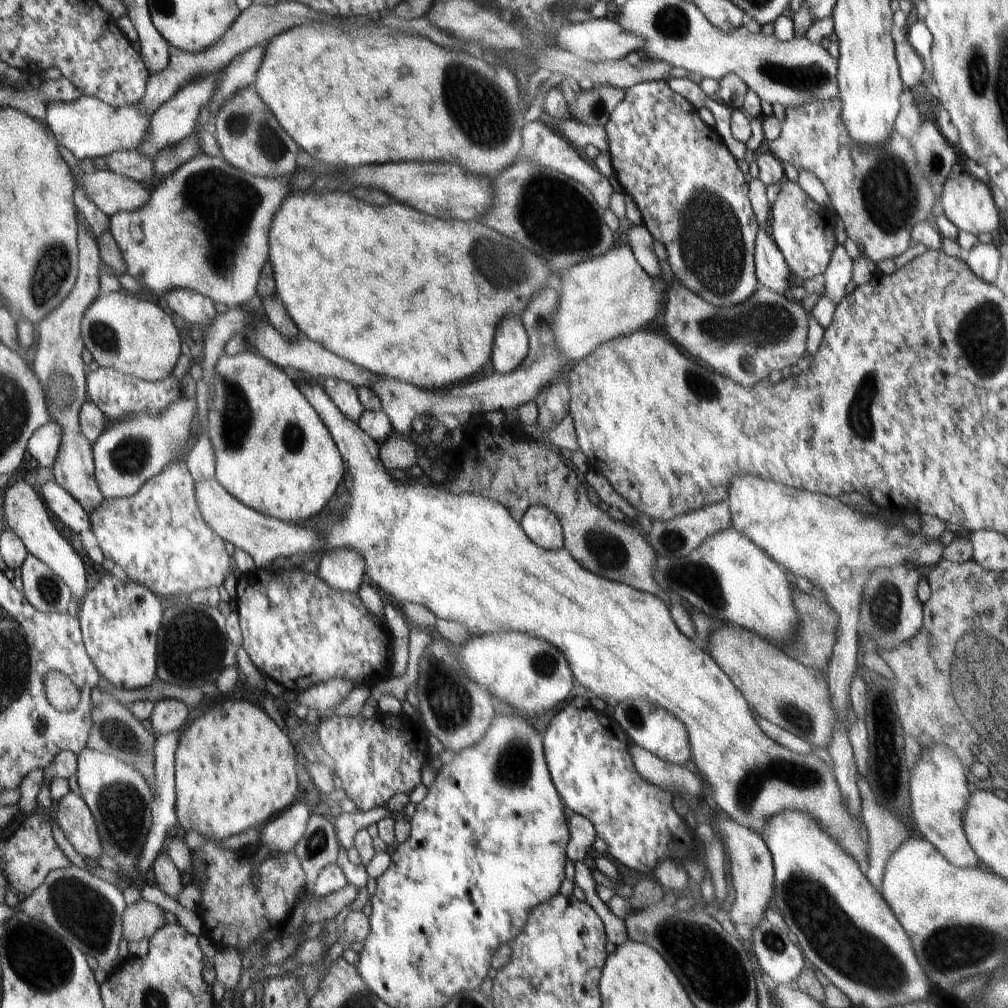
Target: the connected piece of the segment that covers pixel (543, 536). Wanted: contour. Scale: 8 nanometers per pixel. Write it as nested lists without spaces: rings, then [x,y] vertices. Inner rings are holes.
[[[530,506],[519,524],[536,546],[552,552],[563,548],[565,540],[561,522],[546,506]]]

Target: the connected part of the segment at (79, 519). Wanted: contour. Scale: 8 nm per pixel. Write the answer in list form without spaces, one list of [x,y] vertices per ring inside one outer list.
[[[49,480],[42,486],[42,498],[52,514],[73,532],[80,534],[91,528],[89,514],[55,481]]]

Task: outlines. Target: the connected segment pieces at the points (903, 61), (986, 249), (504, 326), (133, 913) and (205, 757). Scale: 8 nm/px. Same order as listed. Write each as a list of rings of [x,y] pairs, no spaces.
[[[908,40],[902,42],[894,42],[895,44],[895,58],[899,65],[899,74],[903,86],[914,92],[921,89],[920,80],[924,73],[925,67],[920,56],[912,49]]]
[[[978,243],[968,251],[965,263],[968,268],[984,282],[996,284],[1003,251],[996,249],[993,243]]]
[[[504,316],[494,332],[492,344],[492,366],[500,374],[514,372],[526,358],[529,338],[521,318]]]
[[[142,898],[136,904],[127,906],[122,915],[122,940],[130,943],[152,938],[164,924],[163,910]]]
[[[222,698],[217,706],[196,718],[179,736],[175,750],[175,800],[178,828],[198,832],[208,841],[226,840],[248,828],[260,828],[294,804],[298,792],[295,744],[282,734],[258,706]]]

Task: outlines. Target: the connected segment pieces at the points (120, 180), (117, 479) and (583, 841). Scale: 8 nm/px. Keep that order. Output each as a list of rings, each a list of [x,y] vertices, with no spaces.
[[[101,166],[93,174],[83,171],[74,181],[88,200],[109,217],[119,212],[136,212],[150,200],[151,188]]]
[[[182,398],[172,402],[168,410],[152,416],[148,412],[108,423],[100,438],[92,445],[95,479],[105,499],[128,498],[153,476],[160,474],[170,462],[182,458],[194,416],[198,415],[196,400]]]
[[[570,808],[566,810],[566,814],[568,814],[570,838],[567,845],[567,858],[575,862],[584,861],[588,850],[597,840],[593,825],[582,816],[576,815]]]

